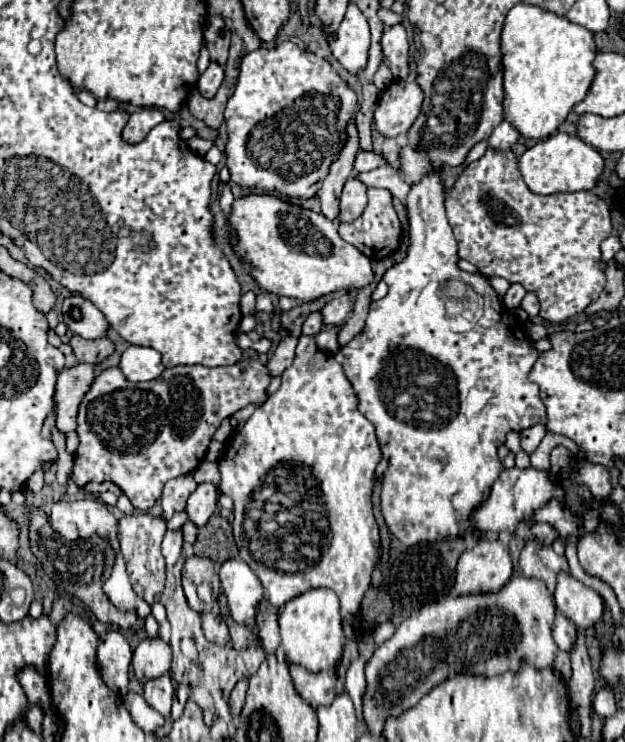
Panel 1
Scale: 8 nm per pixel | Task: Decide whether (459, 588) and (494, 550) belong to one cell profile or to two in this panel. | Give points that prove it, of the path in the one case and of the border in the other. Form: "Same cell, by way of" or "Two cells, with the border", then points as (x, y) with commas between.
Same cell, by way of (480, 573)

